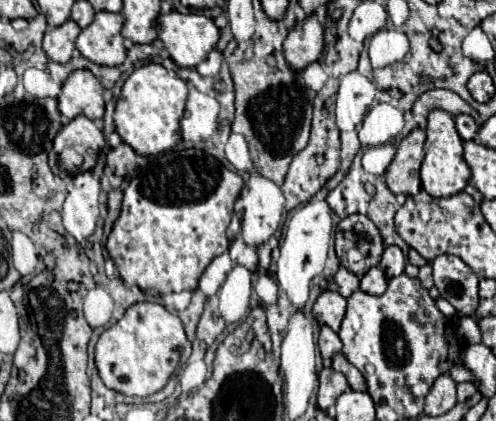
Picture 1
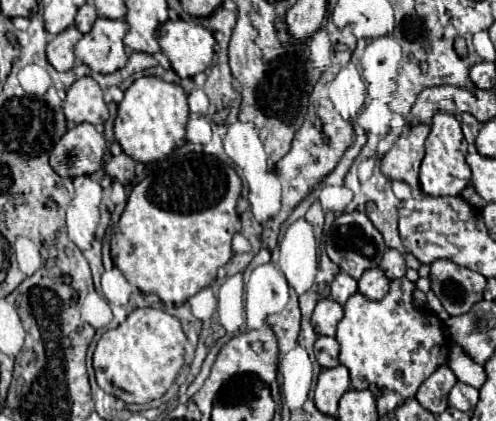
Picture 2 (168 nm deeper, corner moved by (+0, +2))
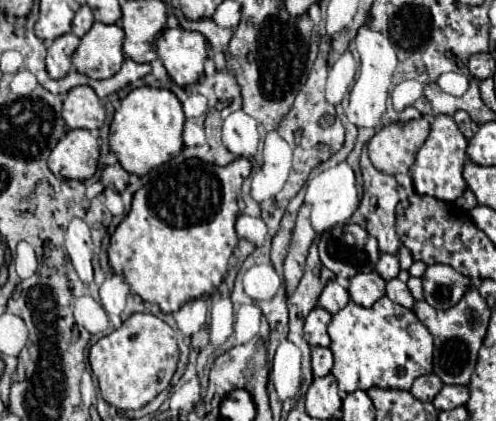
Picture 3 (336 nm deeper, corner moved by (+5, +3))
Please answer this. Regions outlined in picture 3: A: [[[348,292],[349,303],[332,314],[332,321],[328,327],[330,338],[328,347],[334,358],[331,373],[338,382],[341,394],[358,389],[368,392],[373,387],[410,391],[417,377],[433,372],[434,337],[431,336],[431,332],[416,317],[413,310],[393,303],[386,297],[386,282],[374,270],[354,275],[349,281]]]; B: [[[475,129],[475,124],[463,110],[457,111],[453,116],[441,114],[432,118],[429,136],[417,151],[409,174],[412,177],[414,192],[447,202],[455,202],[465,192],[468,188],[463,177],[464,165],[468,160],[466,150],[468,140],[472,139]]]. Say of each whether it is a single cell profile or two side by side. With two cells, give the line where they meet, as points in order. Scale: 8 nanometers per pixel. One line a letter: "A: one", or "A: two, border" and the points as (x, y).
A: two, border (385, 296), (381, 296), (367, 307), (352, 300), (350, 301)
B: two, border (453, 116), (452, 119), (458, 130), (468, 139)

